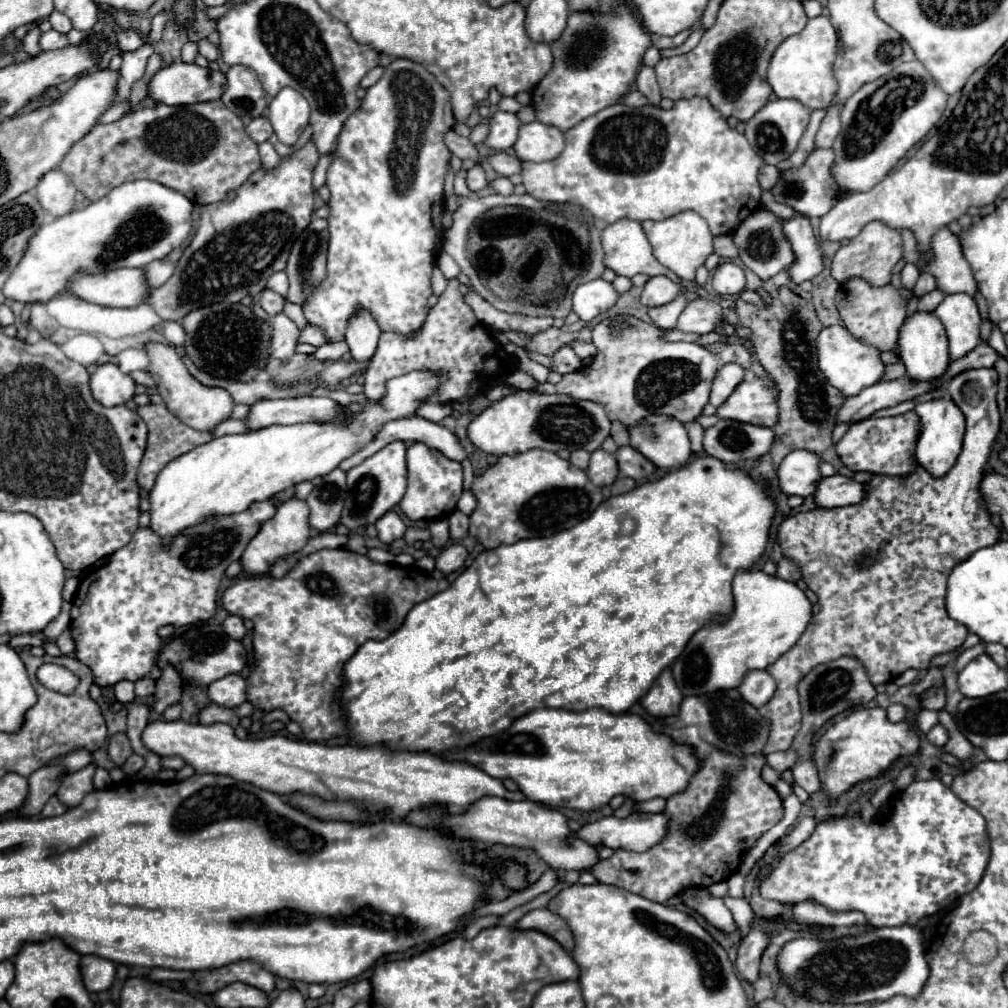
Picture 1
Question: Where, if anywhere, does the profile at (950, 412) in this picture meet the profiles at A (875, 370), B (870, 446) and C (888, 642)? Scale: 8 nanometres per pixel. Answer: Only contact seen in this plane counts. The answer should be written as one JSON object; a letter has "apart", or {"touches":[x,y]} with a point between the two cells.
{"A":"apart","B":{"touches":[918,436]},"C":{"touches":[962,443]}}

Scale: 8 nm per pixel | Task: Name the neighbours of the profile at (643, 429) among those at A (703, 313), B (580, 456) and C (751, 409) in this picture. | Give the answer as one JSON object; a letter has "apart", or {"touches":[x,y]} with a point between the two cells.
{"A":"apart","B":"apart","C":"apart"}

